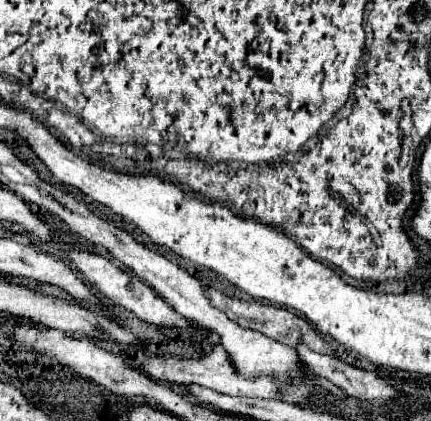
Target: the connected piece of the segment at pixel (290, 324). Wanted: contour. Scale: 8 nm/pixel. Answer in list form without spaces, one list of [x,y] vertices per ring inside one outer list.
[[[210,288],[206,290],[212,304],[218,306],[222,312],[226,312],[226,316],[234,322],[238,322],[242,328],[250,328],[250,330],[256,330],[256,332],[262,332],[264,336],[268,338],[274,338],[276,342],[282,342],[286,346],[292,346],[296,348],[298,344],[304,344],[308,346],[312,352],[322,352],[322,354],[328,354],[328,356],[336,356],[336,352],[332,350],[332,346],[300,316],[296,316],[294,312],[286,310],[286,308],[278,308],[278,306],[266,306],[266,304],[258,304],[258,302],[244,302],[244,300],[238,300],[238,298],[230,298],[226,294],[222,294],[220,290],[216,288]]]

